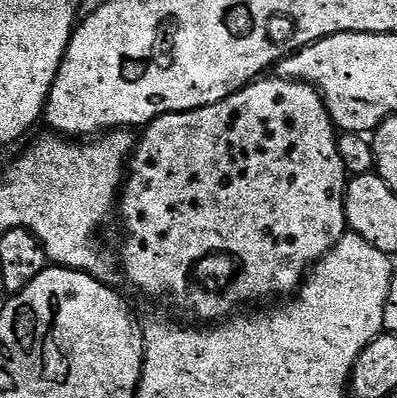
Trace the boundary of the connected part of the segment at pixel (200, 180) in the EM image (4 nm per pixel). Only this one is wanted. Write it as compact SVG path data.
M268 78L253 80L243 90L217 104L189 112L167 112L159 116L143 129L144 137L141 140L139 137L126 165L126 179L118 201L118 220L120 216L121 226L128 231L128 237L120 244L120 260L124 263L124 272L138 291L156 300L169 300L186 319L201 320L204 326L235 317L243 309L240 308L243 304L252 304L255 300L272 300L275 296L291 297L303 285L309 269L335 248L346 231L346 173L336 145L338 129L332 122L324 100L311 84L283 78L264 79Z

